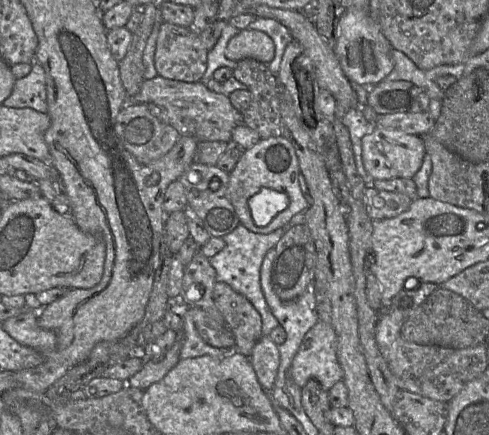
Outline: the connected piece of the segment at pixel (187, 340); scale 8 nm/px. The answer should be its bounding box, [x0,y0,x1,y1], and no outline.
[180,308,235,359]

